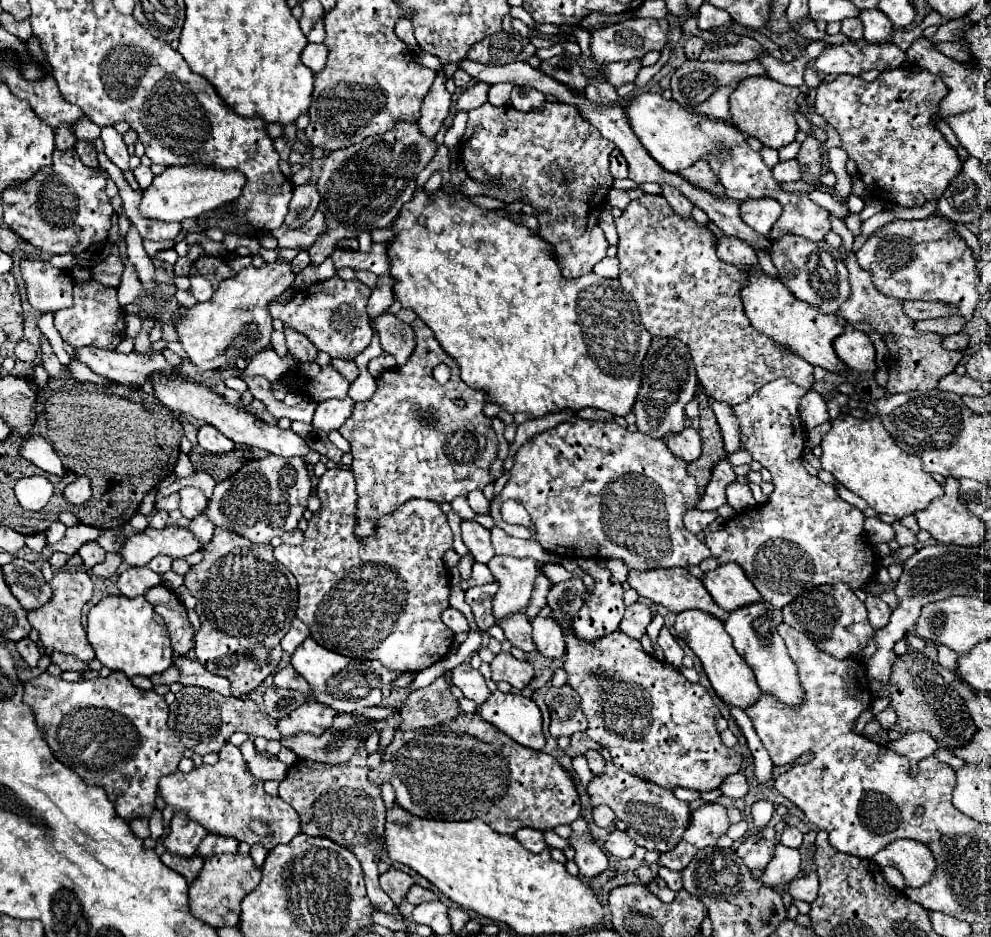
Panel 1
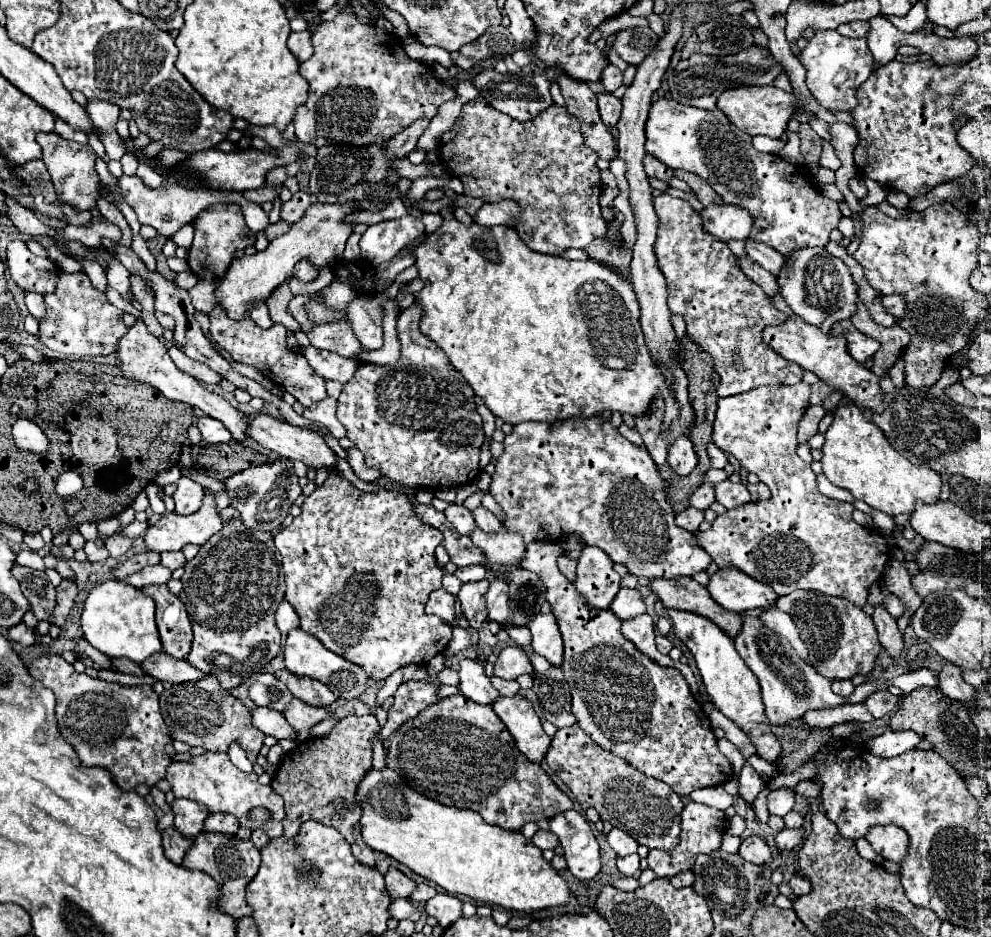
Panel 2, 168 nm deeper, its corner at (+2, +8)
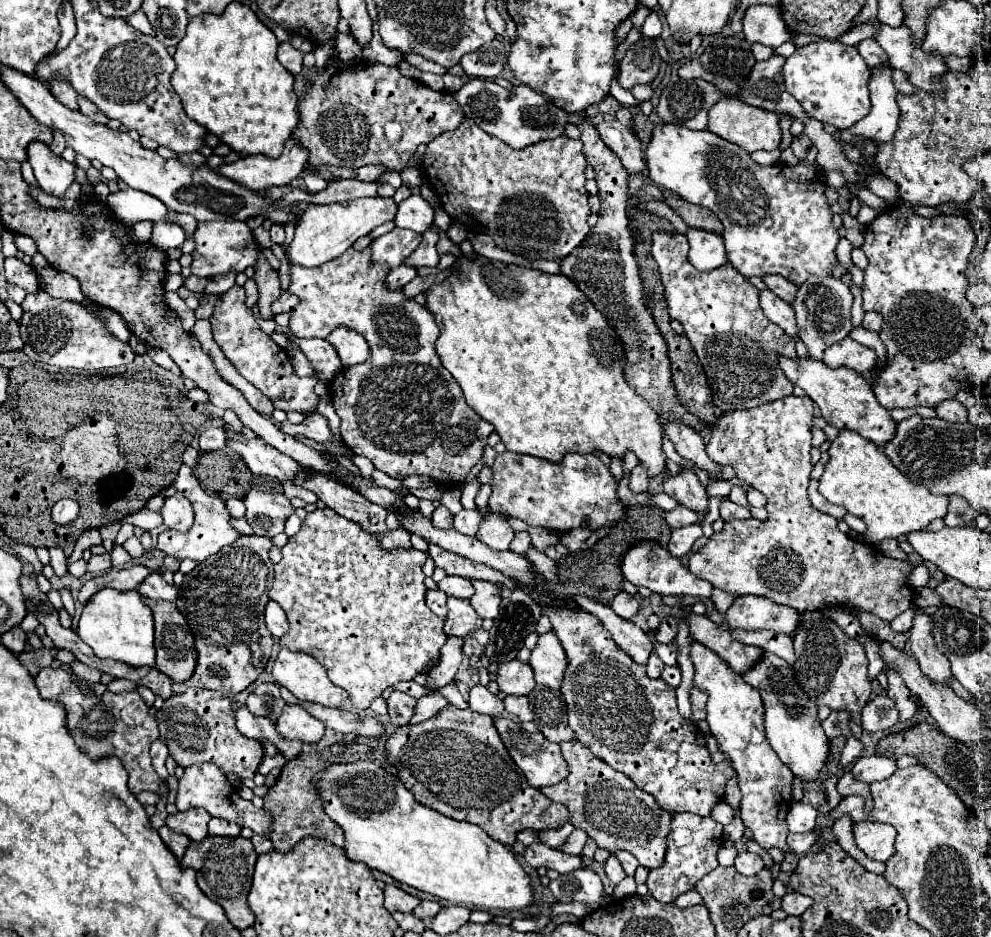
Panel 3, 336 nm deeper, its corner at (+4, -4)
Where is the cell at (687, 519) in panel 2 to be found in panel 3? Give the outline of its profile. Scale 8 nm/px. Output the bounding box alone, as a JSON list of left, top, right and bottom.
[668,523,702,557]

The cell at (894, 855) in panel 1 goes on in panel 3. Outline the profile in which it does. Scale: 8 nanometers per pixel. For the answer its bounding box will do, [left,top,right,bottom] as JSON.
[852,821,896,861]

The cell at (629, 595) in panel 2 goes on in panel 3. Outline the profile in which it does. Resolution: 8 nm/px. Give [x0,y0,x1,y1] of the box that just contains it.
[612,591,638,619]

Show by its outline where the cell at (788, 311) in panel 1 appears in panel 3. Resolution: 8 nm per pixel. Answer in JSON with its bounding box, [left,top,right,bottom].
[780,357,896,447]

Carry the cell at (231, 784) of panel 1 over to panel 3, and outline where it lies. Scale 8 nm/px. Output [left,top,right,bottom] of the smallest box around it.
[176,763,272,837]

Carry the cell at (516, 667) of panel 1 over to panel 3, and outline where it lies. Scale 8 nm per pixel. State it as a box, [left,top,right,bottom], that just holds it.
[496,659,534,695]

